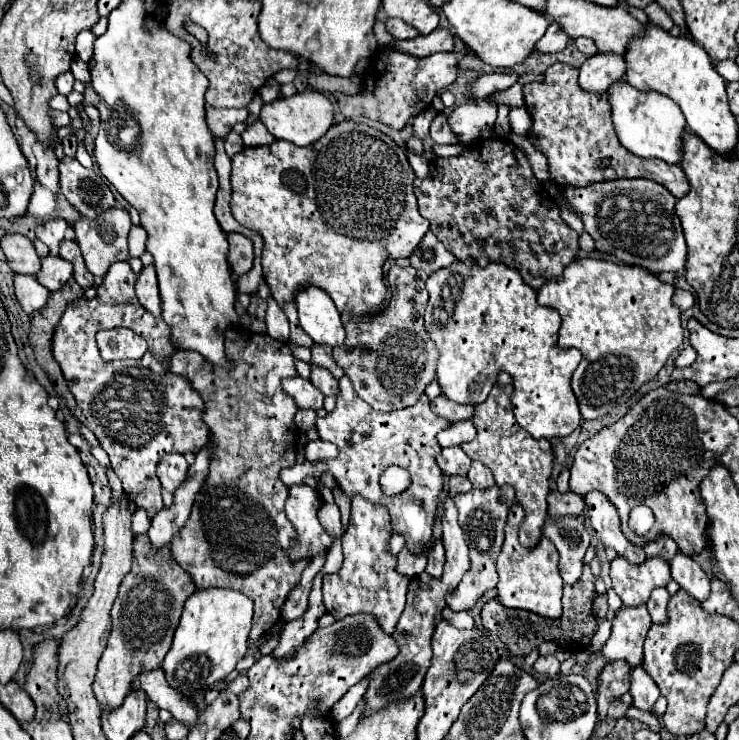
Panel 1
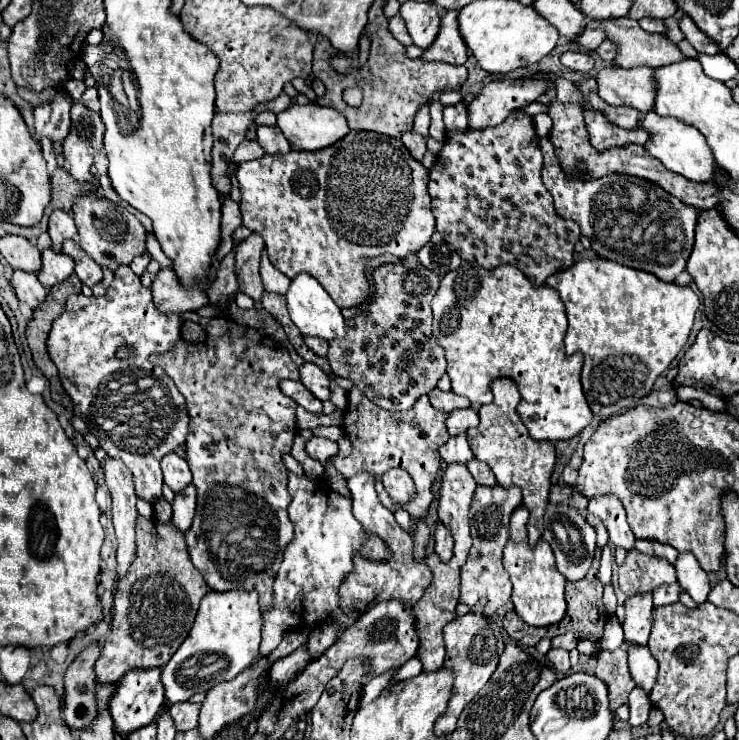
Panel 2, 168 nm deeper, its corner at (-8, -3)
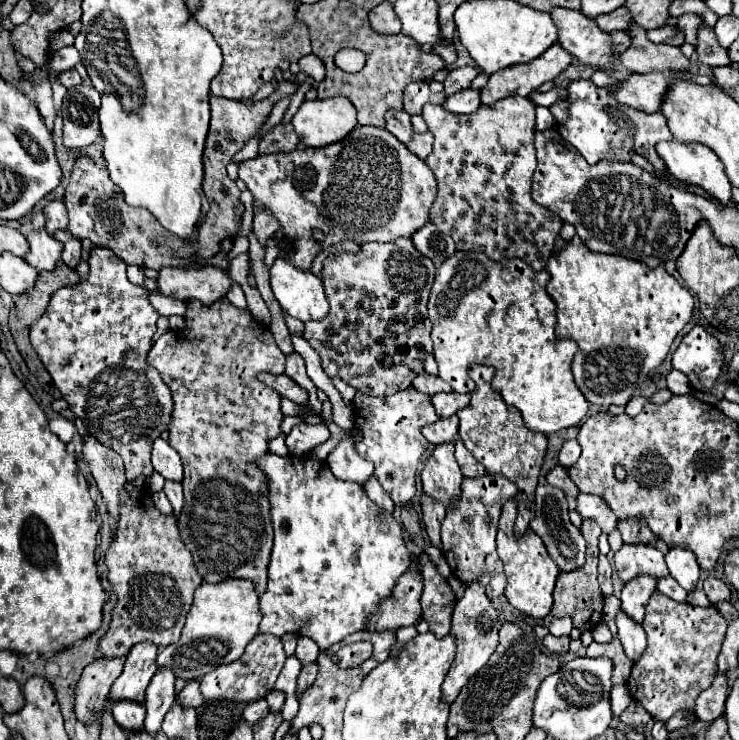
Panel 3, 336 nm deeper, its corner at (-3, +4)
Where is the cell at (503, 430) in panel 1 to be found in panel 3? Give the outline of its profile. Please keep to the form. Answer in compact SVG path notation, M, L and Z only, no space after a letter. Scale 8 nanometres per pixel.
M473 365L469 369L469 377L477 383L477 391L471 393L469 407L459 411L459 437L465 443L465 447L485 465L487 473L503 475L519 487L519 495L515 499L519 505L515 531L517 535L521 535L529 529L529 521L533 517L531 507L539 479L539 467L547 451L547 437L543 433L533 433L525 427L521 413L515 407L509 407L501 399L499 391L491 387L493 375L495 375L493 367Z

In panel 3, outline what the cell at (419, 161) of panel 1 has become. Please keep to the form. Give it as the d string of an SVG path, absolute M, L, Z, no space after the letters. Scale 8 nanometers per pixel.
M389 111L387 113L387 129L401 141L409 143L413 137L413 127L411 127L411 117L405 111Z

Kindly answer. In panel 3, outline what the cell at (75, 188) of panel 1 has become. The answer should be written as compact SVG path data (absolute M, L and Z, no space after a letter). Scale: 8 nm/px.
M77 85L67 91L63 99L63 145L69 149L83 149L99 135L99 93L91 85Z

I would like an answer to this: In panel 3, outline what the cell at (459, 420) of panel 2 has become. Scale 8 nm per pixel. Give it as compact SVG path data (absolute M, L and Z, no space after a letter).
M439 393L433 395L431 399L439 417L451 417L469 403L469 395L461 395L461 393Z

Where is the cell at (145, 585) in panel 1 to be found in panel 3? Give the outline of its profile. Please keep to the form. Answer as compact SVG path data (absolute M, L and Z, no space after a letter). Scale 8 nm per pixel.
M131 483L125 485L121 493L121 519L117 523L117 533L111 547L105 553L105 565L109 569L109 583L113 593L117 595L117 603L113 607L113 619L109 631L99 641L99 651L103 659L125 657L133 645L151 641L159 649L175 643L181 637L181 629L185 625L185 617L193 605L193 593L203 583L199 577L189 549L183 545L177 529L177 519L171 515L163 515L155 509L151 495L147 489L135 487Z

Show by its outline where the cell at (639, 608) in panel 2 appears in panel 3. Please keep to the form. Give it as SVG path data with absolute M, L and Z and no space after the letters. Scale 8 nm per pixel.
M639 575L633 581L625 583L621 591L621 611L629 615L635 623L643 623L645 605L655 591L657 579L651 575Z

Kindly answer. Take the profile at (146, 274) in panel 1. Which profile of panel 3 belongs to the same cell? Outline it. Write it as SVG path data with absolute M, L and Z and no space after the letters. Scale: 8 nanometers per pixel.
M167 267L159 271L157 291L181 301L197 299L211 305L225 297L231 283L229 275L217 267Z

